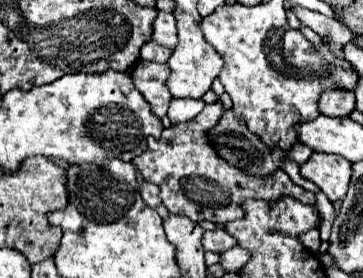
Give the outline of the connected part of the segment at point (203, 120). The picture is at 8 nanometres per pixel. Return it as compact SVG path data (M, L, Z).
M221 102L205 106L197 118L167 128L161 140L149 138L149 150L133 160L143 178L161 188L161 202L167 206L167 210L171 214L189 216L193 222L209 220L223 226L231 220L243 218L241 204L249 198L261 198L275 204L275 200L291 196L301 204L315 206L313 192L293 184L291 178L281 170L273 172L271 176L247 176L247 172L225 164L225 160L215 152L215 148L211 148L211 142L207 140L207 132L219 122L221 112Z

